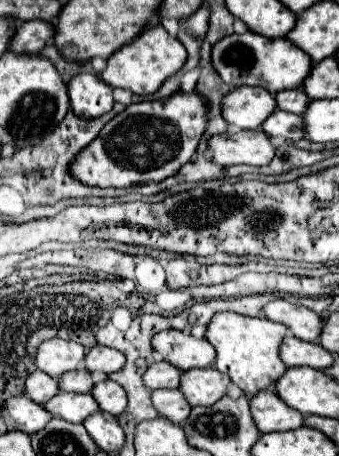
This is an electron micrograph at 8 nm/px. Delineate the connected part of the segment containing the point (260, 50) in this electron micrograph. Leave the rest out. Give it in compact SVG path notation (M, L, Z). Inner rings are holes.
M243 33L243 35L227 35L219 39L211 49L211 63L213 69L221 75L221 79L231 85L249 85L249 87L263 87L271 93L283 91L283 89L297 89L307 73L311 71L311 59L307 53L303 53L299 47L291 45L285 37L269 39L257 33Z

